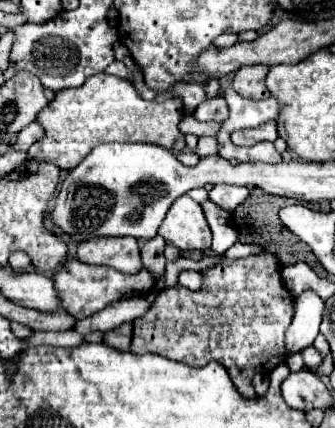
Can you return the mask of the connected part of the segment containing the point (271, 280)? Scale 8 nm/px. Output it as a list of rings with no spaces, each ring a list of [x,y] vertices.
[[[269,253],[251,255],[247,259],[223,259],[219,265],[211,267],[203,273],[205,283],[199,291],[189,291],[181,285],[165,289],[157,295],[151,309],[133,321],[135,333],[131,351],[141,353],[157,353],[161,357],[191,365],[191,367],[203,367],[211,361],[221,363],[235,389],[245,399],[257,399],[257,393],[253,389],[253,377],[257,373],[267,375],[271,373],[279,363],[285,361],[285,331],[291,325],[293,319],[293,295],[287,291],[283,279],[281,279],[281,267],[275,257]]]

